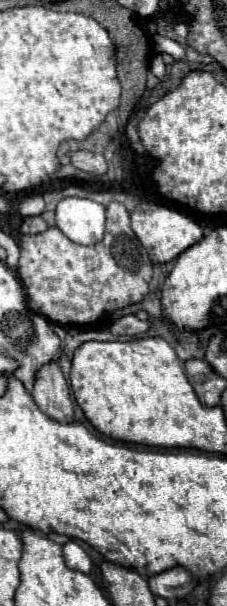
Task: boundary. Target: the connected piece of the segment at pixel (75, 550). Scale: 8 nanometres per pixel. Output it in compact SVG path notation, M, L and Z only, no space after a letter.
M68 541L64 545L64 561L70 569L82 571L82 573L92 571L92 561L90 561L88 553L77 541Z

